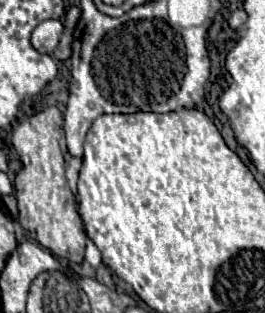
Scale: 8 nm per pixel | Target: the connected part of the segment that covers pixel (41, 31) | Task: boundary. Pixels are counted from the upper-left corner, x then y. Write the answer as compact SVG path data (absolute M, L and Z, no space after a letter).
M48 19L42 21L34 31L32 31L32 45L40 51L40 53L48 53L52 55L52 51L56 49L60 35L62 35L62 21L58 19Z

